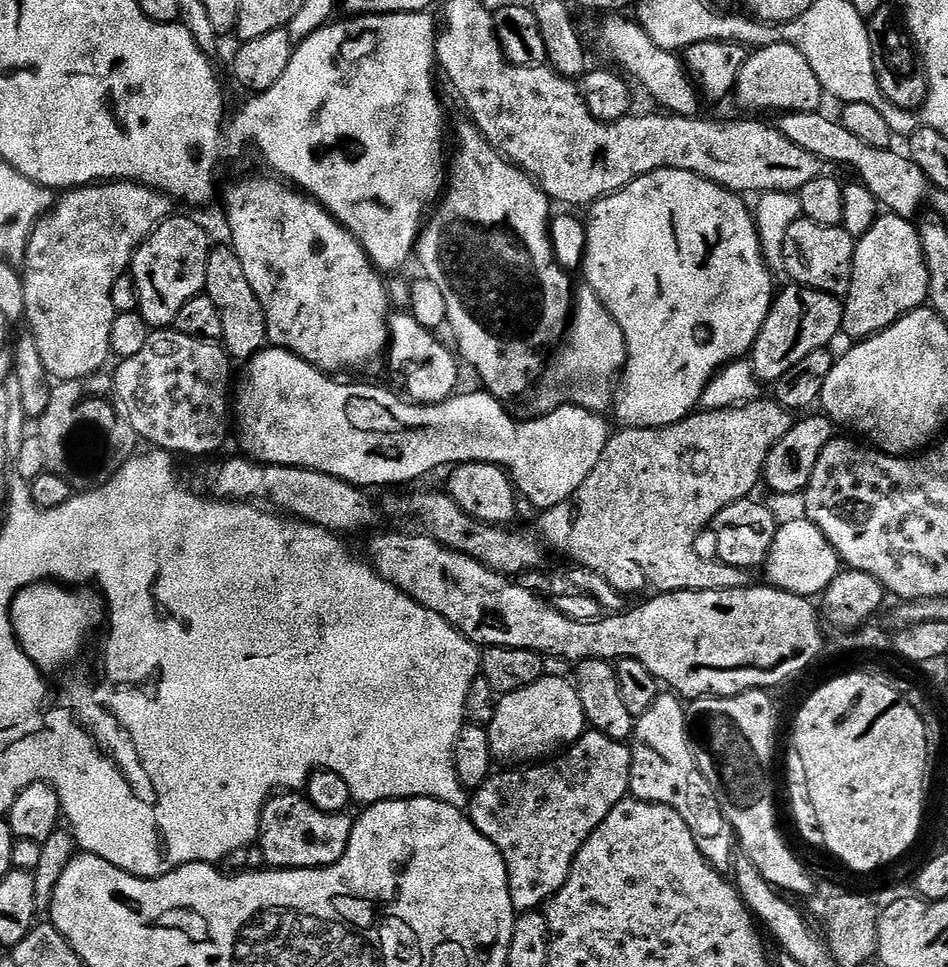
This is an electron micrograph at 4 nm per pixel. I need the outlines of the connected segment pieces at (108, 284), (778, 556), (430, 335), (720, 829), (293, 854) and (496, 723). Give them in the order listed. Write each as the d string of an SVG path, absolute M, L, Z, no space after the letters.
M97 182L91 186L80 186L75 190L68 190L63 193L64 197L57 199L53 207L41 216L32 227L32 232L28 238L22 257L22 277L25 290L25 310L23 319L27 327L31 329L34 338L37 340L38 350L41 352L42 362L45 364L45 370L53 377L61 381L79 380L87 377L88 372L92 372L107 356L110 356L111 344L111 324L118 313L118 306L112 301L112 283L116 280L116 275L120 271L127 269L132 263L132 253L139 246L144 237L152 233L153 228L165 219L173 211L173 201L165 193L149 187L147 184L138 184L135 182Z
M785 519L777 529L776 541L768 555L766 571L771 587L781 588L783 592L795 596L817 598L816 596L823 597L836 576L840 575L842 561L824 531L813 520Z
M411 314L393 315L388 325L388 346L386 360L388 364L404 379L408 387L407 395L416 402L436 402L457 391L456 383L460 380L460 368L456 365L457 357L453 349L443 344L436 337L435 331L423 328Z
M668 695L672 696L657 696L654 706L650 706L650 710L635 721L634 743L631 745L632 773L628 787L637 800L678 810L686 826L690 826L698 842L698 850L709 864L717 870L731 869L734 864L732 851L738 848L736 833L722 814L718 798L710 782L706 782L692 752L690 716L685 701L679 695Z
M276 794L265 804L260 815L258 846L265 854L267 867L272 870L325 868L346 854L353 823L351 815L343 812L326 814L303 795Z
M546 674L522 690L499 697L494 718L486 725L492 755L504 766L532 766L577 744L586 731L584 707L577 685Z

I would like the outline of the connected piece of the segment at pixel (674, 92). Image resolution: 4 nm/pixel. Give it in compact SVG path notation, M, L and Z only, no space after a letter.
M608 14L600 24L600 44L616 56L616 60L622 67L628 70L627 75L636 79L654 99L657 100L661 109L672 114L688 114L693 111L692 103L698 96L698 88L694 83L683 59L675 51L668 51L658 46L650 38L650 34L643 29L635 19L627 20L620 14Z

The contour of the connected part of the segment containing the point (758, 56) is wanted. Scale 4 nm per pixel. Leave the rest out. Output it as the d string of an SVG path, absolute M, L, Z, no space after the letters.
M793 43L765 44L749 51L736 78L735 95L752 108L816 110L821 107L822 89L818 76Z

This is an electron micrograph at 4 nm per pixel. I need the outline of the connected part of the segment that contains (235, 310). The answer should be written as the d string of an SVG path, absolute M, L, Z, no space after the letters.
M224 245L213 247L209 251L204 286L205 293L218 309L222 323L221 341L225 351L236 360L246 360L259 352L267 339L264 311L261 308L261 300L246 280L242 264L238 262L231 247Z

